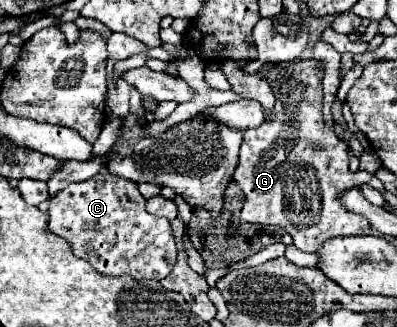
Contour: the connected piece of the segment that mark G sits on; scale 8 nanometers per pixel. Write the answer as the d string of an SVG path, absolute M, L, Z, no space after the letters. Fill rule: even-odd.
M314 58L300 60L288 68L280 64L266 72L266 76L276 96L274 116L272 122L244 132L240 162L234 172L234 180L246 196L240 222L280 226L292 236L294 246L304 252L316 252L326 240L336 236L370 234L370 222L348 212L340 202L340 194L346 188L367 183L373 175L362 170L350 171L348 144L324 122L324 64ZM316 78L318 82L314 82Z

